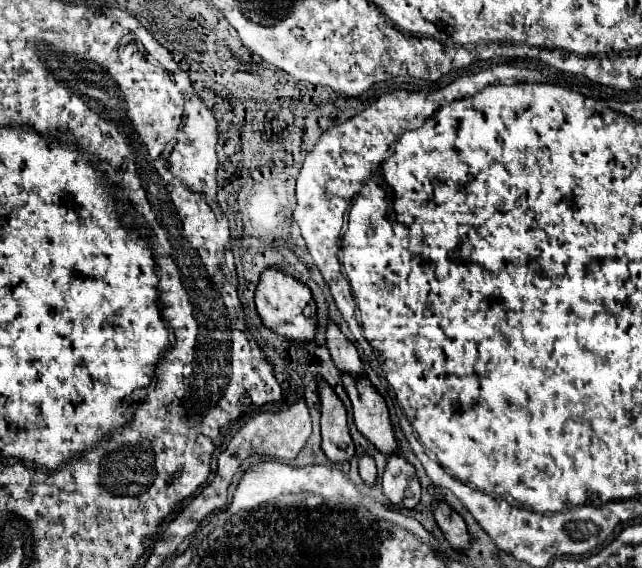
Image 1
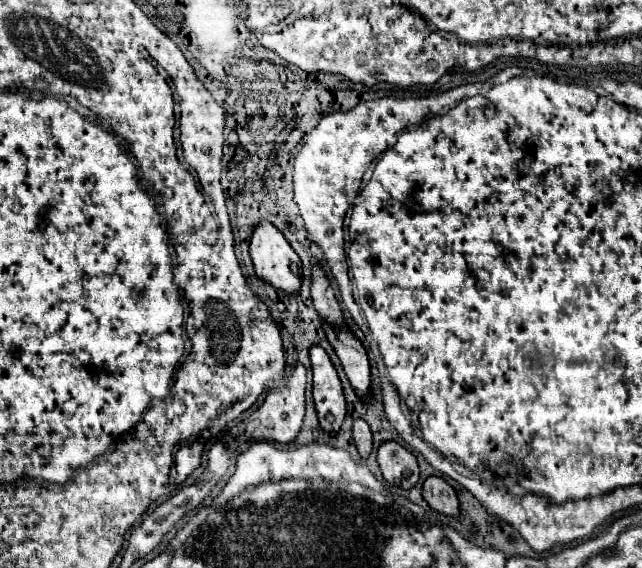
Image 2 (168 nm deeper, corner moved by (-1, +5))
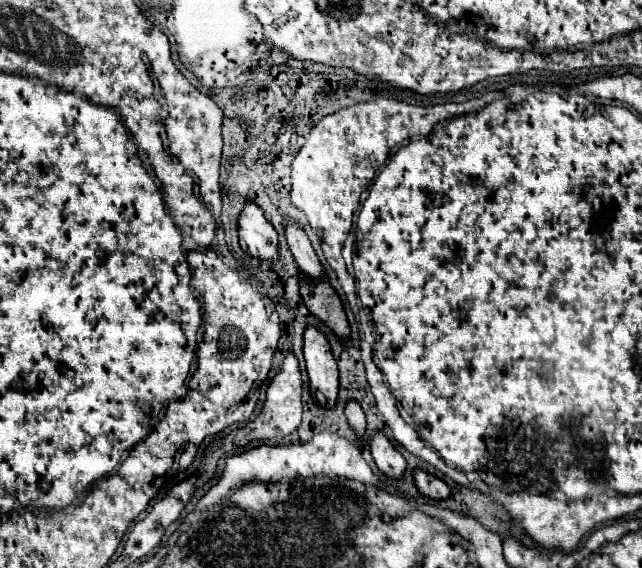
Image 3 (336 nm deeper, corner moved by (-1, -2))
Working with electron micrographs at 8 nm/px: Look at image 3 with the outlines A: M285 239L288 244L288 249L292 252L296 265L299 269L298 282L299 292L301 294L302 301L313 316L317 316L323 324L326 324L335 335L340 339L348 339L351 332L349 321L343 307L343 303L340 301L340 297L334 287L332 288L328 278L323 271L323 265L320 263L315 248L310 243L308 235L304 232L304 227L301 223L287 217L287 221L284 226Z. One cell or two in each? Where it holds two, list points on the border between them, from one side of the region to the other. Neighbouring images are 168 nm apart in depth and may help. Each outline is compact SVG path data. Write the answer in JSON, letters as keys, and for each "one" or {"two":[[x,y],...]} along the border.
{"A":{"two":[[299,271],[301,270],[315,278],[324,275]]}}

